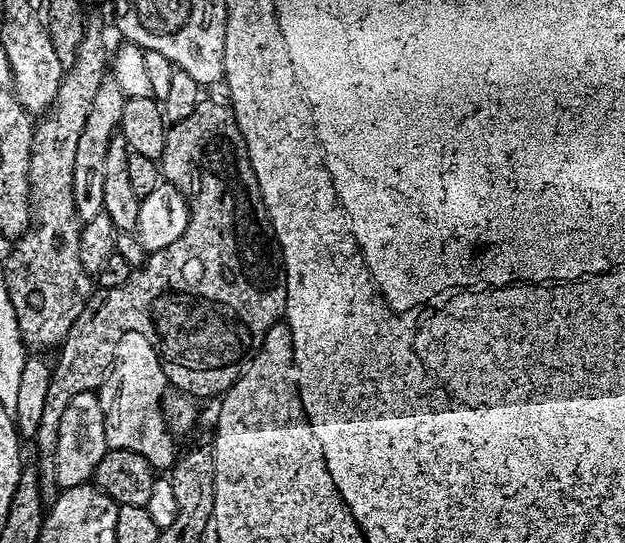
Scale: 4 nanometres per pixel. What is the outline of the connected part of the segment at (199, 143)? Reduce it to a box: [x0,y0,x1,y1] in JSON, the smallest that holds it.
[32,96,286,503]

